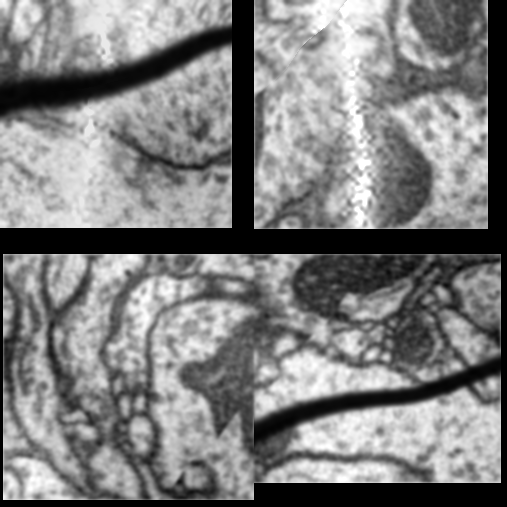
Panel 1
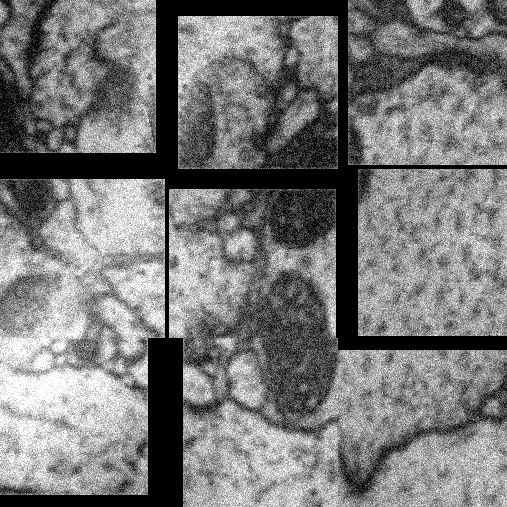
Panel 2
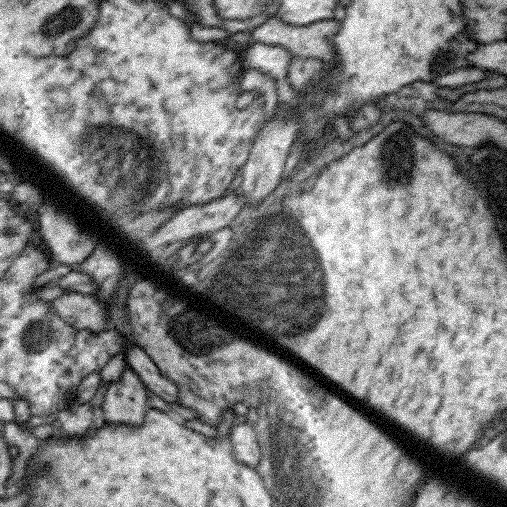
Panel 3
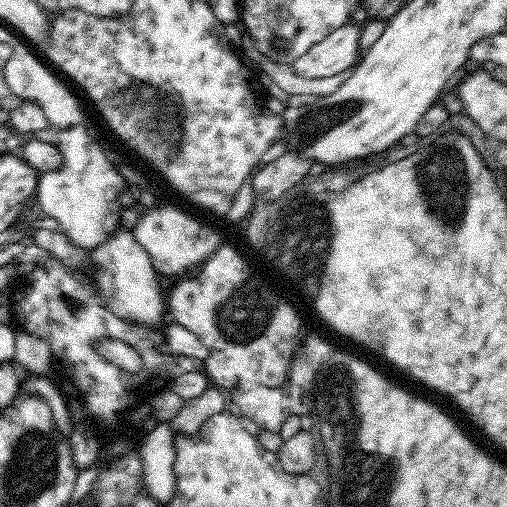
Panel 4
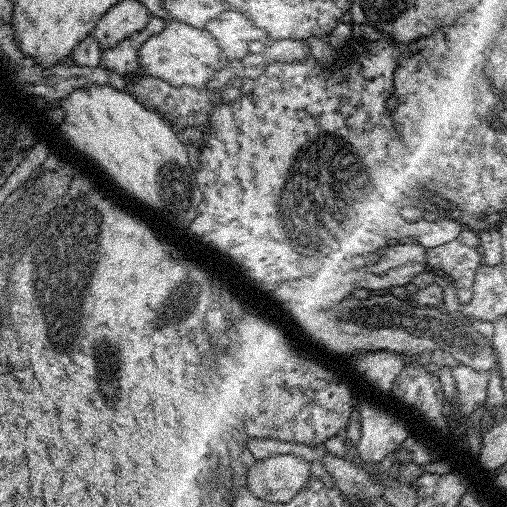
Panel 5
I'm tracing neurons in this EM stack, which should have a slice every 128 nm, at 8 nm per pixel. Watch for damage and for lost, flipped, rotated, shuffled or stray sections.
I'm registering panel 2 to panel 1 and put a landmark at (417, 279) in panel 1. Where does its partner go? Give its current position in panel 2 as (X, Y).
(94, 288)

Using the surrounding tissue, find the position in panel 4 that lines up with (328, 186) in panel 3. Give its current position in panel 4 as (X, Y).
(378, 177)

